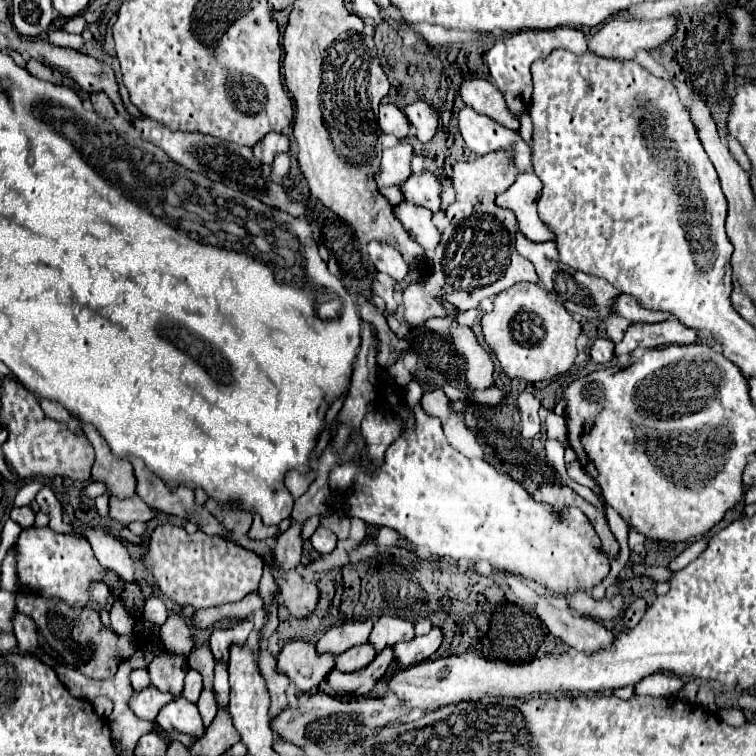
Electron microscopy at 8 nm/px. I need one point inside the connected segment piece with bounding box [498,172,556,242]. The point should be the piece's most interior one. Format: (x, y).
(521, 197)

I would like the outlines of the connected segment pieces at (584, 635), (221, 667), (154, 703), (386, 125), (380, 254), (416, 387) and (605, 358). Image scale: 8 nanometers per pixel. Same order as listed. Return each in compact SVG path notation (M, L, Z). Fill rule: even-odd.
M538 598L534 608L550 634L574 650L592 654L598 648L610 646L614 640L614 632L602 622L584 616L572 616L568 608L558 608L550 598Z
M216 662L216 668L214 668L214 692L218 696L218 702L222 702L222 706L226 706L228 704L228 664Z
M154 684L146 686L144 690L140 690L138 694L132 694L130 698L130 710L142 718L142 720L156 720L158 712L172 700L172 694L168 692L160 692Z
M382 104L380 106L378 126L384 134L394 134L398 140L404 140L408 136L408 130L410 130L408 118L394 104Z
M370 242L368 244L368 256L374 262L378 272L384 272L392 276L396 282L400 282L408 274L408 264L404 262L402 254L384 242Z
M414 380L404 388L404 396L406 396L406 400L408 400L408 404L410 404L410 406L414 406L416 402L420 402L422 394L424 394L424 390L422 390L422 388L420 388L420 384L418 384L418 382L414 382Z
M604 338L596 340L596 342L592 344L592 348L590 348L590 358L592 358L594 362L604 362L604 364L608 364L608 362L614 358L614 344L612 344L610 340L604 340Z

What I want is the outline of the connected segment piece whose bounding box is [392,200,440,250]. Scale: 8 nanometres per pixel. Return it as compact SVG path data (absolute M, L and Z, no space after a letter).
M400 202L394 208L394 216L402 222L404 230L416 240L424 250L434 250L440 242L440 232L432 224L432 212L428 208L416 206L412 202Z

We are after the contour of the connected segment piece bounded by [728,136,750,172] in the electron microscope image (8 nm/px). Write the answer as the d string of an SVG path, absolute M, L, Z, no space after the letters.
M728 136L728 148L730 148L730 154L742 164L742 168L744 168L746 172L750 172L750 162L748 162L748 158L746 158L746 152L744 152L744 148L736 142L736 138Z

